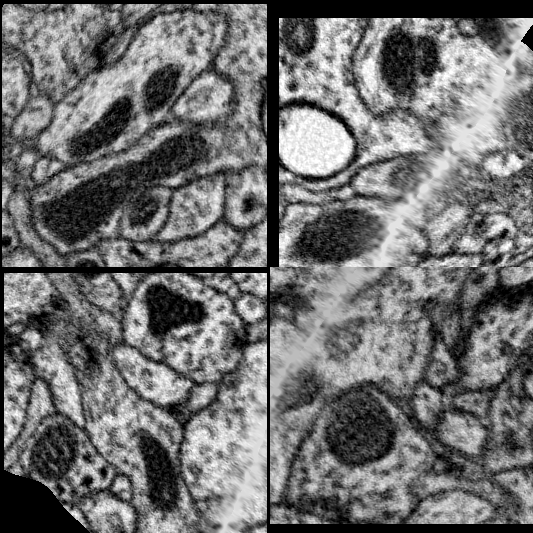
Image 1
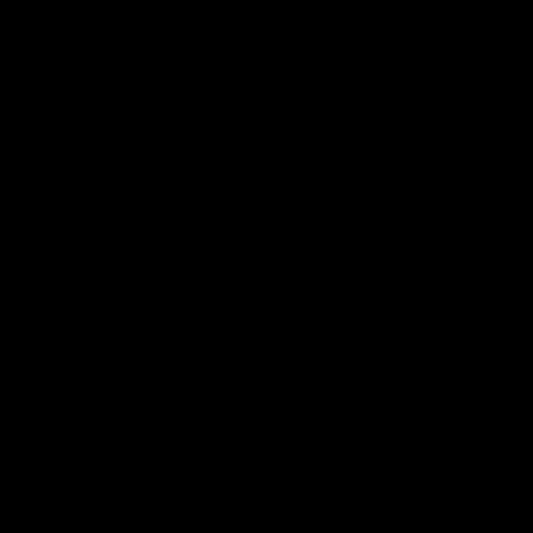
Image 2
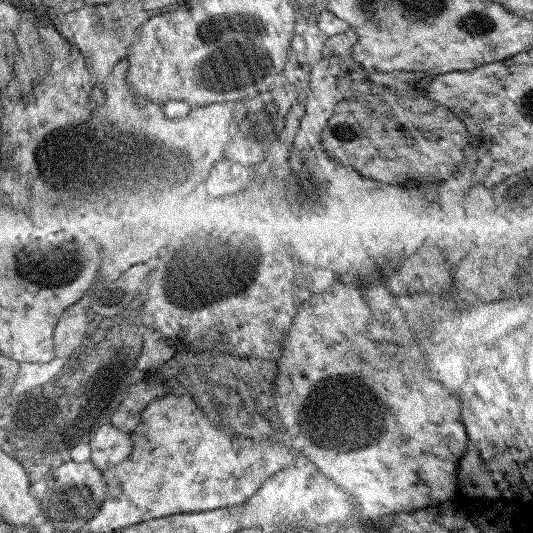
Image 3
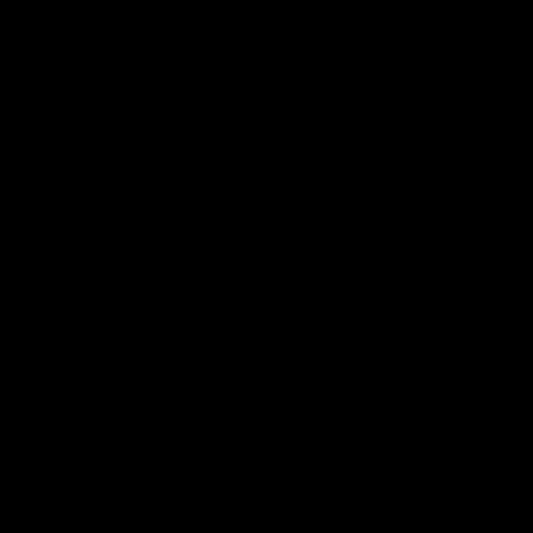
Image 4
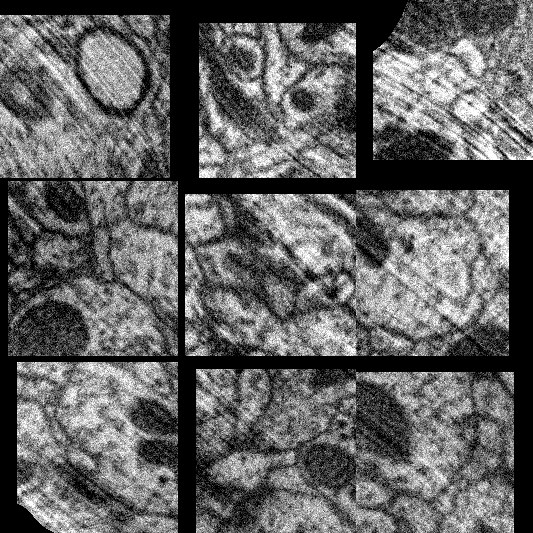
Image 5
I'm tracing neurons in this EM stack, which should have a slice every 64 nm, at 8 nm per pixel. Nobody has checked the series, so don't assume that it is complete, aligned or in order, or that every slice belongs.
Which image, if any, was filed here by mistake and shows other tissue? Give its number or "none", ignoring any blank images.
none

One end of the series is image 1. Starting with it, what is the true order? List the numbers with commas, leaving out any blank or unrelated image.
1, 5, 3

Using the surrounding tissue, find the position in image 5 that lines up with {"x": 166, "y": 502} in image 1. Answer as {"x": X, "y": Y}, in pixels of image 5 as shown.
{"x": 495, "y": 340}

